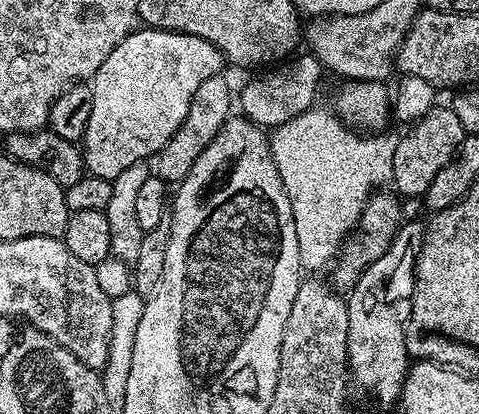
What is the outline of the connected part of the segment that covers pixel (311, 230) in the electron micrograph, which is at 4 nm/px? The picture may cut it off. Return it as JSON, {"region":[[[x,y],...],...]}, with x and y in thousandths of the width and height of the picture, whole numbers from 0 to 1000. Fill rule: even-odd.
{"region":[[[658,258],[618,278],[601,297],[578,304],[562,324],[564,374],[585,413],[593,461],[610,490],[610,519],[618,529],[618,577],[626,587],[626,626],[633,652],[672,650],[704,623],[718,585],[741,560],[756,529],[756,502],[785,452],[816,435],[823,425],[818,384],[825,343],[812,341],[806,326],[758,326],[724,307],[714,285],[695,271],[670,273]]]}

